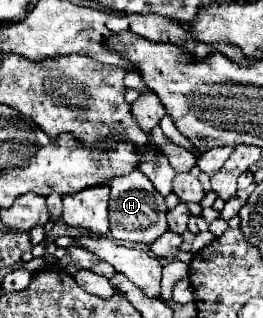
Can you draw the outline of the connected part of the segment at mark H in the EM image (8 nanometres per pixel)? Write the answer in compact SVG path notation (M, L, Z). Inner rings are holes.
M138 169L120 177L112 179L110 183L110 235L116 241L132 243L132 245L150 245L158 239L164 231L168 231L166 223L166 203L164 197L152 187L150 179L144 179L144 173Z

